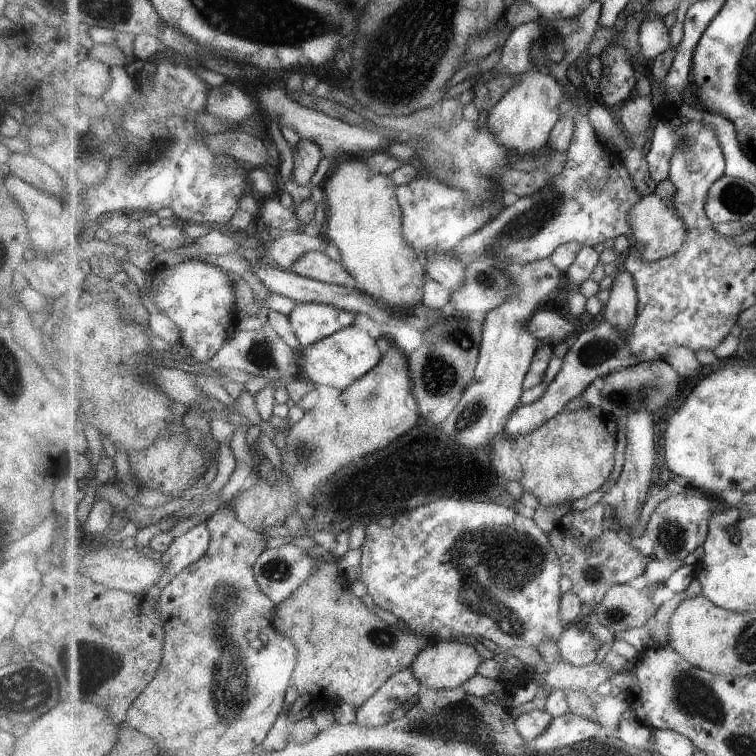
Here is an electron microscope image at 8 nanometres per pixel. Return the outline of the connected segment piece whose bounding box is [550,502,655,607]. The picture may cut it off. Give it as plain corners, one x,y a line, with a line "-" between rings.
598,502
583,510
571,510
550,532
553,544
561,556
565,575
573,581
573,591
586,606
595,606
605,595
608,587
628,584
646,572
646,566
655,559
635,548
621,530
606,530
604,518
610,506

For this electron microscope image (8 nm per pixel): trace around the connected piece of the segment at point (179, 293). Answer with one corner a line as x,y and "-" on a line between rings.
185,259
174,266
158,270
153,291
157,295
156,304
176,322
181,329
183,346
192,351
191,362
208,364
226,346
234,333
238,331
240,311
236,302
236,283
222,266
196,259

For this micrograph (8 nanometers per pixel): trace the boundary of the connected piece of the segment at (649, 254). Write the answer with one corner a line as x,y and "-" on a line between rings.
656,193
643,197
642,202
638,202
638,205
634,207
632,224
634,225
633,241
640,242
640,248
644,250
642,256
644,260
650,260
650,262
676,254
682,250
690,236
690,232
686,230
684,218
678,216
676,208
671,203
660,198

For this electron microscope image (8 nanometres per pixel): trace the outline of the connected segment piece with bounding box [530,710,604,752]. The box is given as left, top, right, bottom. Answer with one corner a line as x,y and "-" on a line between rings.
572,710
554,719
554,724
546,734
530,741
530,746
536,752
552,752
574,746
589,740
594,740
598,729
604,726
592,718
578,716

